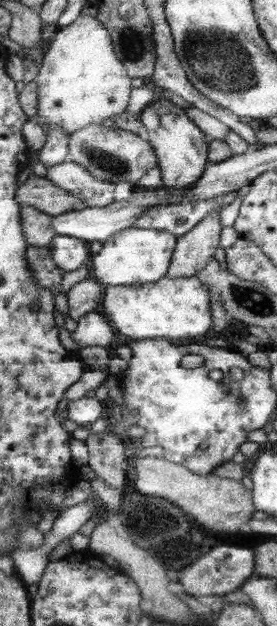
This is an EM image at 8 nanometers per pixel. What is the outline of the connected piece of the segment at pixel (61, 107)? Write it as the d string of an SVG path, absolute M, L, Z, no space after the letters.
M77 17L73 24L59 27L53 40L49 42L37 77L37 92L39 92L39 121L42 125L59 124L61 128L72 135L89 124L101 124L107 118L113 118L127 111L129 94L131 94L131 79L126 69L125 61L114 50L110 31L95 17Z

